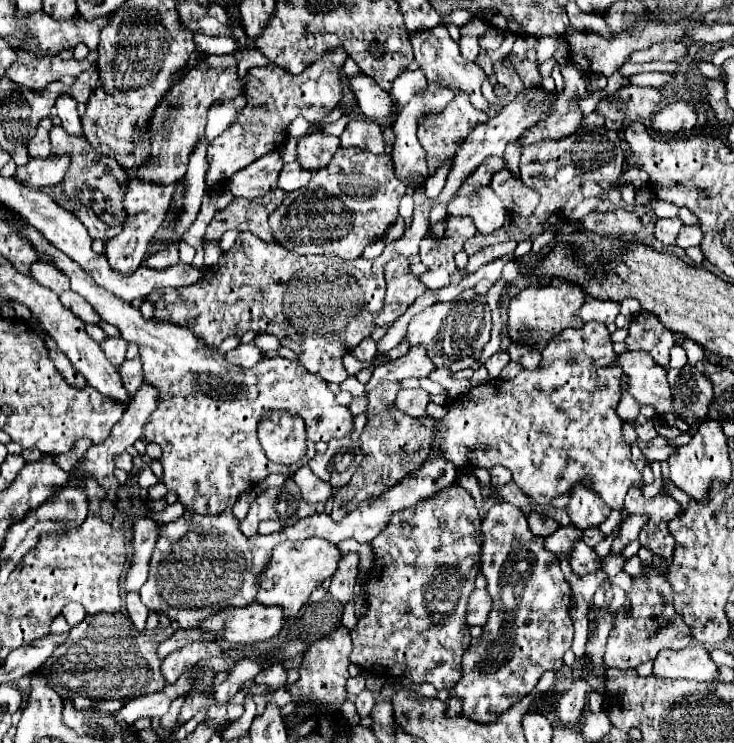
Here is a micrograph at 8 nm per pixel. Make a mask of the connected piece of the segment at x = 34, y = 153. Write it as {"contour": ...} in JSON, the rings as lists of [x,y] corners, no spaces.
{"contour":[[[43,127],[37,129],[35,137],[29,141],[29,155],[37,159],[45,159],[51,155],[51,145],[49,145],[49,131]]]}

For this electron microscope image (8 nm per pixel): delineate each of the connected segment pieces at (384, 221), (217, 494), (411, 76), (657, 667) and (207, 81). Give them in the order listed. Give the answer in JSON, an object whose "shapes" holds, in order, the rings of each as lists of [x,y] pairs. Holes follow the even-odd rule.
{"shapes":[[[[339,147],[327,169],[313,175],[307,189],[289,193],[269,217],[277,243],[299,255],[333,253],[341,259],[363,255],[369,243],[385,237],[399,213],[399,187],[393,179],[391,155],[373,155],[357,147]],[[371,173],[381,173],[381,183]]],[[[5,207],[5,221],[19,231],[37,253],[49,263],[53,263],[63,275],[69,277],[71,289],[79,293],[99,315],[103,321],[115,325],[121,331],[121,337],[125,341],[133,341],[139,345],[139,355],[143,363],[145,381],[151,381],[151,385],[159,385],[159,391],[163,393],[159,407],[151,415],[149,425],[145,425],[145,441],[157,443],[163,451],[161,465],[163,465],[163,477],[161,483],[167,487],[167,491],[177,493],[177,501],[191,513],[199,515],[215,515],[221,513],[227,507],[233,507],[237,497],[251,489],[251,483],[259,483],[271,473],[279,473],[279,465],[269,461],[257,443],[257,423],[265,409],[289,409],[301,415],[307,427],[307,453],[301,461],[301,465],[307,465],[307,461],[315,455],[315,443],[317,441],[329,441],[335,437],[345,437],[353,431],[353,415],[349,407],[343,407],[335,401],[335,393],[327,387],[327,381],[323,377],[309,373],[299,361],[291,361],[287,357],[265,357],[255,367],[243,369],[237,365],[227,365],[223,361],[221,353],[211,353],[209,345],[203,345],[203,341],[195,341],[193,333],[187,333],[187,329],[179,329],[177,325],[159,325],[155,319],[143,319],[141,311],[135,309],[131,303],[115,297],[113,293],[107,293],[95,281],[91,281],[91,275],[87,275],[75,261],[71,261],[63,251],[55,249],[51,241],[45,239],[43,233],[39,233],[33,225],[27,223],[25,217],[15,213],[13,209]]],[[[417,69],[417,71],[403,71],[395,83],[393,83],[393,89],[389,91],[389,95],[393,97],[395,101],[395,109],[399,111],[403,105],[407,105],[407,101],[415,95],[415,93],[421,93],[423,91],[423,85],[427,85],[427,79],[423,77],[423,71]]],[[[691,643],[685,649],[663,649],[653,661],[653,675],[661,681],[667,679],[693,679],[715,681],[717,665],[711,661],[709,651],[701,643]]],[[[201,55],[197,65],[169,89],[169,93],[157,103],[153,109],[153,115],[147,125],[149,141],[151,141],[151,155],[133,169],[125,169],[125,175],[129,181],[149,181],[153,185],[173,185],[181,183],[187,173],[187,163],[191,157],[191,151],[195,145],[203,139],[205,123],[207,123],[207,111],[215,101],[231,99],[241,95],[243,89],[237,81],[237,61],[229,55]]]]}

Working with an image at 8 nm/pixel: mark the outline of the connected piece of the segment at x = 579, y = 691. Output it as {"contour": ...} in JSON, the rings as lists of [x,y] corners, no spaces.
{"contour":[[[583,677],[583,681],[575,681],[569,691],[565,691],[561,695],[559,707],[557,707],[557,723],[559,725],[571,725],[571,727],[581,725],[583,707],[585,707],[589,691],[592,689]]]}

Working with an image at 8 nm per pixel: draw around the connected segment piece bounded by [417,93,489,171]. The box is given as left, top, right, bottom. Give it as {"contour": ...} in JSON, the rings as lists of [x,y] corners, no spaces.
{"contour":[[[457,93],[455,95],[455,105],[449,105],[445,107],[441,113],[435,113],[435,115],[429,115],[429,117],[423,117],[419,121],[419,129],[417,129],[417,137],[419,137],[419,143],[423,145],[425,153],[427,153],[427,163],[429,163],[429,169],[435,171],[441,163],[445,163],[445,159],[449,159],[455,151],[457,151],[457,145],[459,141],[471,133],[475,129],[475,125],[487,121],[489,117],[475,109],[471,105],[471,101],[467,101],[467,93]]]}

